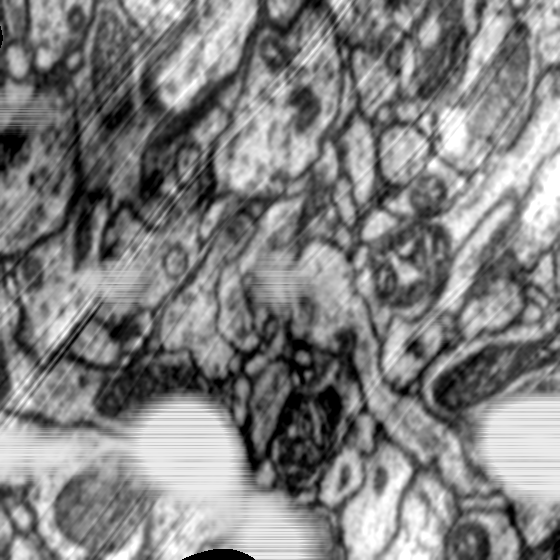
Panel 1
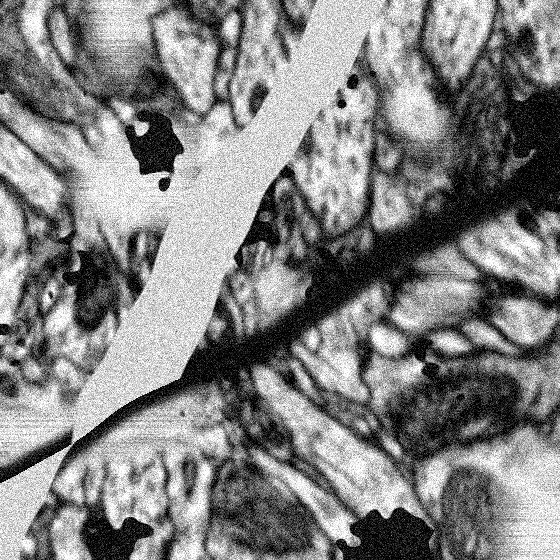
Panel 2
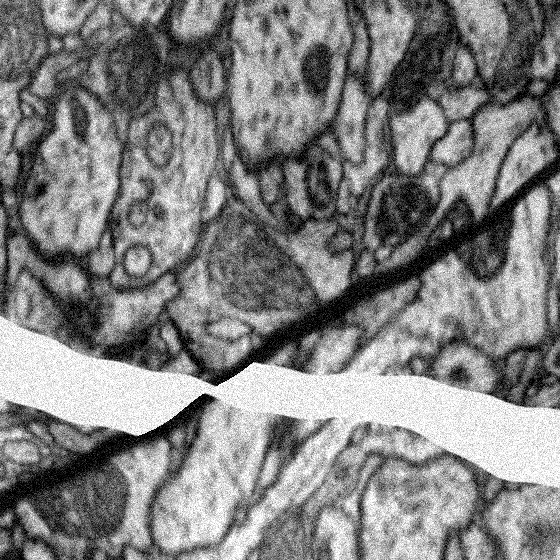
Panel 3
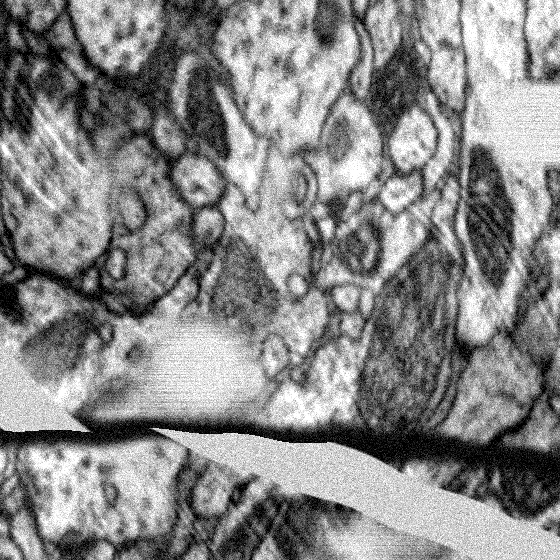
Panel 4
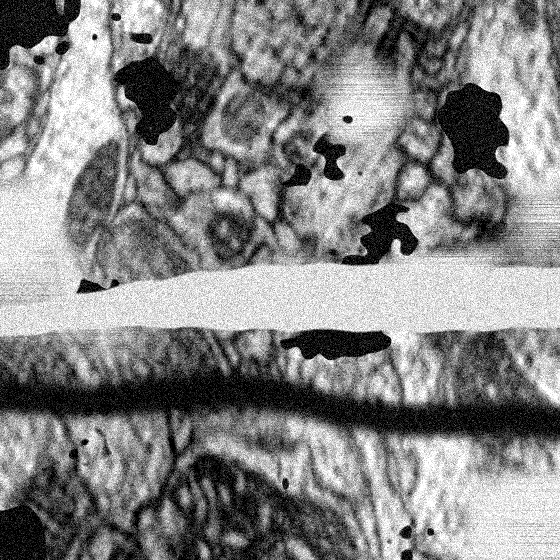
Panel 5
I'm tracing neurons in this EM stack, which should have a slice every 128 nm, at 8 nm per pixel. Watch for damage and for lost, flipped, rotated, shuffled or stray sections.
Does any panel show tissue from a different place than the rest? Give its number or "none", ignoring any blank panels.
none

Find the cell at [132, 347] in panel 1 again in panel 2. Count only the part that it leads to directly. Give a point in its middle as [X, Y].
[475, 328]

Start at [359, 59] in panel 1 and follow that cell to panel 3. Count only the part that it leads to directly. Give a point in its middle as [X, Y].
[389, 17]

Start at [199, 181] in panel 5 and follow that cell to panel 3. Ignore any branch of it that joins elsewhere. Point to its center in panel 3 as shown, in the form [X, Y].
[455, 146]

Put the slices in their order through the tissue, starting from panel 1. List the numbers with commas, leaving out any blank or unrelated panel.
1, 2, 3, 4, 5

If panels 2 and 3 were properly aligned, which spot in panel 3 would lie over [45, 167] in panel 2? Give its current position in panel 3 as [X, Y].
[550, 145]

